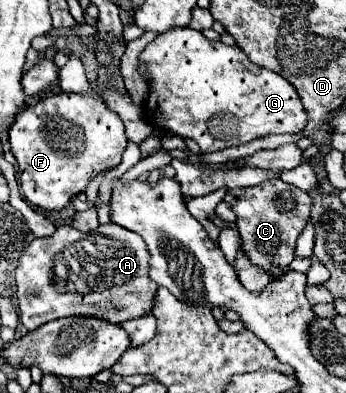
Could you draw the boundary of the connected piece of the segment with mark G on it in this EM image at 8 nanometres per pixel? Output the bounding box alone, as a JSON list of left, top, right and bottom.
[139,27,307,153]

